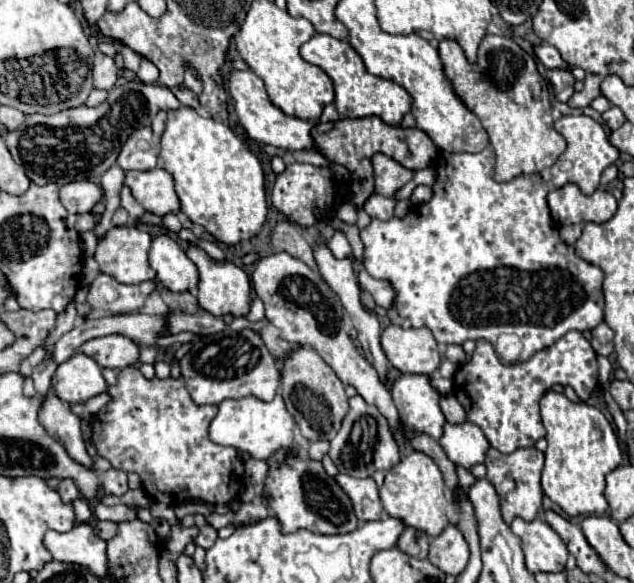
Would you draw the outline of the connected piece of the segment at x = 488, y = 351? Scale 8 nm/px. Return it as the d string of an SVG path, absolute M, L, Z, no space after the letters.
M568 331L564 337L560 337L548 349L534 353L528 361L518 361L518 363L510 363L510 365L506 365L498 359L496 349L492 345L488 345L488 341L476 341L476 351L470 355L470 359L466 363L462 363L458 367L458 371L454 375L454 395L466 411L466 419L484 431L490 445L494 449L498 449L500 453L512 453L520 447L532 447L540 437L544 437L538 401L556 383L570 385L582 401L586 401L592 395L592 391L598 387L596 353L580 331Z

